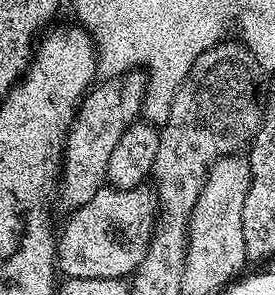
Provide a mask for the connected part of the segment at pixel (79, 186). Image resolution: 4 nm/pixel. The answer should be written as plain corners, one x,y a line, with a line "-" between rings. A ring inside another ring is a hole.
133,69
118,77
94,84
81,98
81,108
65,137
65,151
59,166
59,197
69,211
83,207
106,184
109,164
123,131
127,131
142,116
145,107
147,77
141,69

